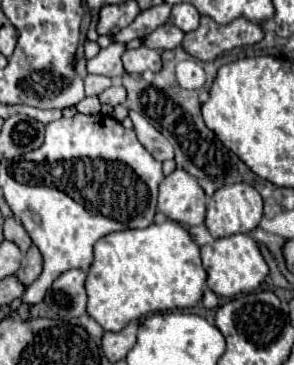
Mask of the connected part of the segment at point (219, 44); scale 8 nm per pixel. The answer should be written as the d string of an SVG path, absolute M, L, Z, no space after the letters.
M202 16L200 26L186 34L182 48L198 60L214 60L224 50L256 44L264 38L264 26L246 18L236 18L230 24L216 24L210 16Z

